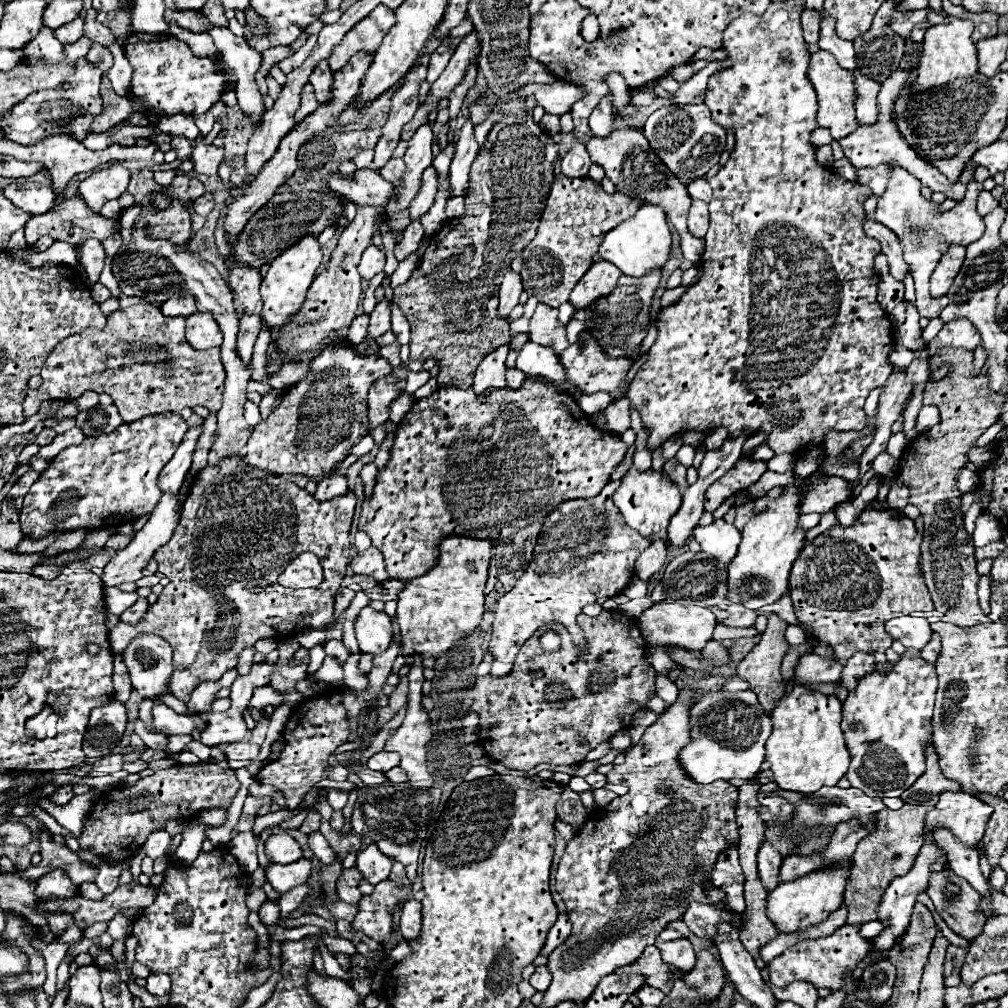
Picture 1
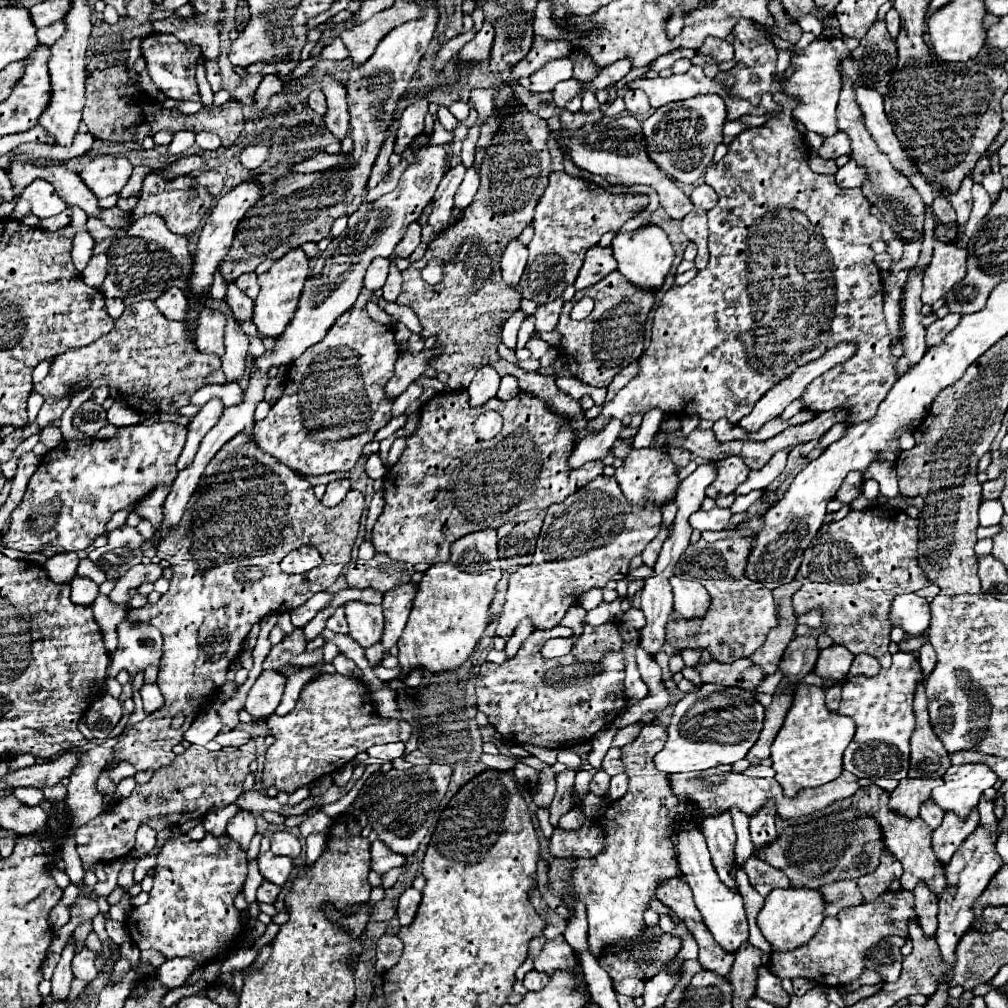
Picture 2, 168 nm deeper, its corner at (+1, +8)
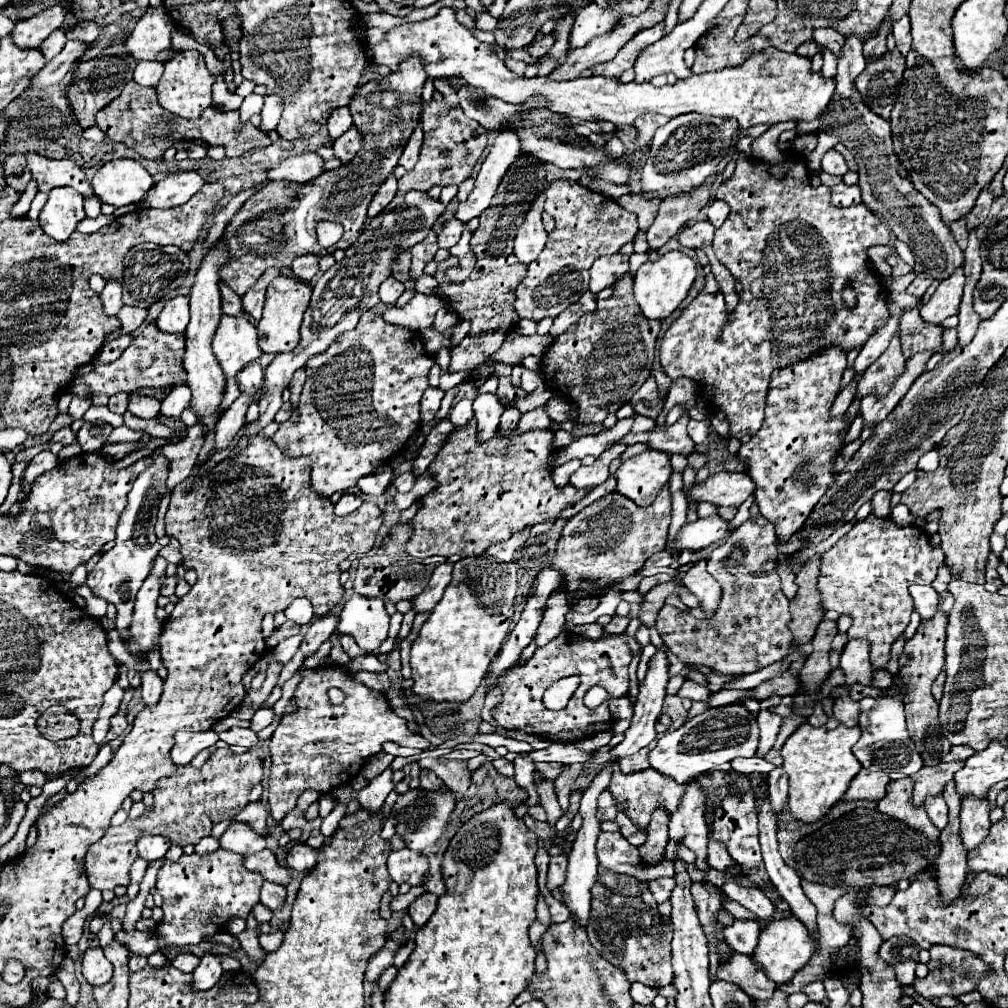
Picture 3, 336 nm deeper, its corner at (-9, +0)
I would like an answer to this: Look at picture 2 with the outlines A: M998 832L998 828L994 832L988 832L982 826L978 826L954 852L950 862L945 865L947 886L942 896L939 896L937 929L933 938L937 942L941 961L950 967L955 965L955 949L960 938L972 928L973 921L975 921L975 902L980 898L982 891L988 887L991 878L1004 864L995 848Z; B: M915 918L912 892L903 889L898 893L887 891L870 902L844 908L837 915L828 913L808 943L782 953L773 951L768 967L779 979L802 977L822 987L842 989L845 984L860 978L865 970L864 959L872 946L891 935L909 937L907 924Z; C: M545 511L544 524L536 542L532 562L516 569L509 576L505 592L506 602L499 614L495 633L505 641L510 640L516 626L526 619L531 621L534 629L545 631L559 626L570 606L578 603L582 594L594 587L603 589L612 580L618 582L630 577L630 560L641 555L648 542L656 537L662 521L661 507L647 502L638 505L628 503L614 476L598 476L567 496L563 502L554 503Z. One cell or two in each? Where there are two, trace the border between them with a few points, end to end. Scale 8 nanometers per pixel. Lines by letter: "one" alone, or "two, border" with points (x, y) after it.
A: one
B: one
C: one

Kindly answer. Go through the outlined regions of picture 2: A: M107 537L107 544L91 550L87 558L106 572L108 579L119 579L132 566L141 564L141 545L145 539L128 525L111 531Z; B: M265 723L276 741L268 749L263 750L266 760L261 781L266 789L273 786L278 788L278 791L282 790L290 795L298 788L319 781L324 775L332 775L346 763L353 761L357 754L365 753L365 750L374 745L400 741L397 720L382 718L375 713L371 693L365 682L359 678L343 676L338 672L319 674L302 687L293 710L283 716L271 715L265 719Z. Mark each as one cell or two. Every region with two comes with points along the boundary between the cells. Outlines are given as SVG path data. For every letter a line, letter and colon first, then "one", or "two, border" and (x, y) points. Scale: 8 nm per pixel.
A: one
B: one

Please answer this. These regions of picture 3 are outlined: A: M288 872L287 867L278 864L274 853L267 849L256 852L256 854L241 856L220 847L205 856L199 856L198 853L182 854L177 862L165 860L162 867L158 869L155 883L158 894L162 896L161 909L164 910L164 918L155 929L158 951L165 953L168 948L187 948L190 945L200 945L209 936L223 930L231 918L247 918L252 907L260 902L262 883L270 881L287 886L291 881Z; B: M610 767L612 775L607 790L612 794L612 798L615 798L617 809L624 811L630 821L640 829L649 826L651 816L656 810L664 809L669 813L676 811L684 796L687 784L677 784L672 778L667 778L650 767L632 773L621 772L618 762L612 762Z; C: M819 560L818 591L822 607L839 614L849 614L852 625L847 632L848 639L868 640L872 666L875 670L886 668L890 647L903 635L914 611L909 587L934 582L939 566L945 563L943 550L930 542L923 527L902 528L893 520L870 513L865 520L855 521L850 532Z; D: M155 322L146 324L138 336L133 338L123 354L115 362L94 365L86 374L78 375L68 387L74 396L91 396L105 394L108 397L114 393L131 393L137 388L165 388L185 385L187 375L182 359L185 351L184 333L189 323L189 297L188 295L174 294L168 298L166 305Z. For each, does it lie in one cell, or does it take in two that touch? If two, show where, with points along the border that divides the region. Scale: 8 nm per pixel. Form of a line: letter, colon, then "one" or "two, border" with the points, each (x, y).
A: two, border (243, 856), (243, 865), (248, 870), (257, 872), (264, 880)
B: one
C: one
D: two, border (155, 322), (155, 325), (162, 331), (183, 334)

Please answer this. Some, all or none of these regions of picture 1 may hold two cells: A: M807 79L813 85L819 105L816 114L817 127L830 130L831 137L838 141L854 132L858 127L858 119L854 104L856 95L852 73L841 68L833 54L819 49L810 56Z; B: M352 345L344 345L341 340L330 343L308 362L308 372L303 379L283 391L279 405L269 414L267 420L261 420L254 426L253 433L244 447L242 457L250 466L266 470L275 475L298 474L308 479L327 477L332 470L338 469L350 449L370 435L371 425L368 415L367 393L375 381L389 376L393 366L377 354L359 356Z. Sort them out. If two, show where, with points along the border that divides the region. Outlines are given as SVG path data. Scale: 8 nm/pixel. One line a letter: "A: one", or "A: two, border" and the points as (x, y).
A: one
B: one

